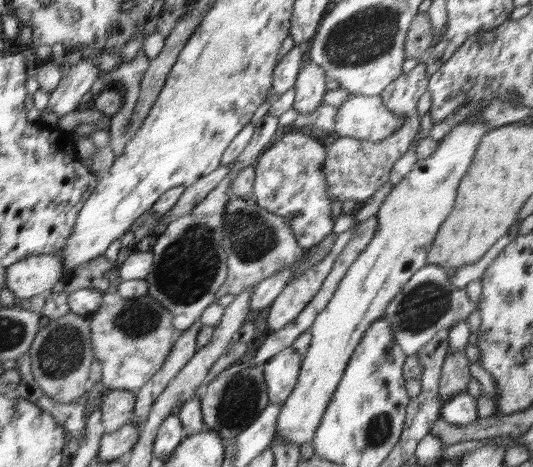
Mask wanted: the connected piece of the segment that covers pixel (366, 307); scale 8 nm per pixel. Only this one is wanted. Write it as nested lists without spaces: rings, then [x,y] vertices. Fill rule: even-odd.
[[[482,116],[479,122],[466,119],[456,126],[439,141],[436,152],[424,160],[418,160],[412,171],[392,188],[382,202],[372,240],[347,270],[334,296],[318,313],[308,331],[311,343],[301,362],[297,383],[281,404],[275,436],[298,444],[298,447],[304,442],[312,442],[344,369],[366,330],[379,316],[383,316],[388,303],[410,277],[427,265],[429,250],[441,224],[454,206],[460,182],[468,171],[478,143],[490,131]]]

